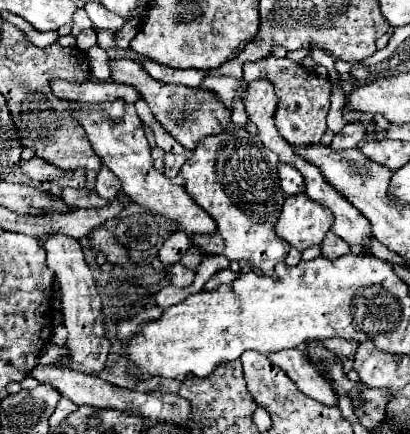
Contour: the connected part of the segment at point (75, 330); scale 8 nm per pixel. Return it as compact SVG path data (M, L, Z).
M49 234L49 240L45 244L47 252L47 264L53 268L57 282L61 284L61 312L65 318L65 328L69 332L67 346L71 350L69 368L75 368L77 372L95 374L105 368L107 354L111 350L111 340L107 338L103 314L101 314L101 298L97 290L97 282L93 278L91 268L87 266L83 258L83 250L75 238L63 236L63 234Z

